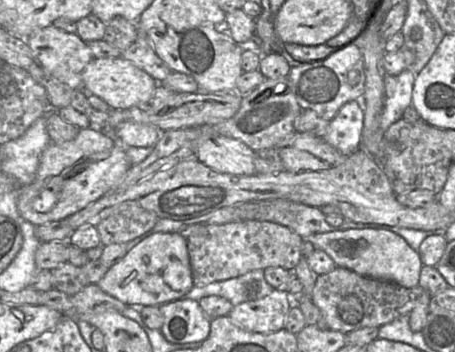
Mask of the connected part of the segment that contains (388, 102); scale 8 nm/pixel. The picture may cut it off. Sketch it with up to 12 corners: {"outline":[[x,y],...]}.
{"outline":[[386,74],[383,132],[412,104],[417,75]]}

